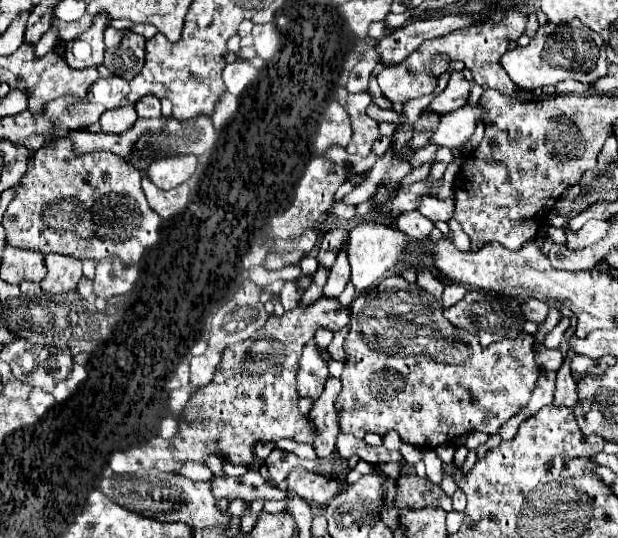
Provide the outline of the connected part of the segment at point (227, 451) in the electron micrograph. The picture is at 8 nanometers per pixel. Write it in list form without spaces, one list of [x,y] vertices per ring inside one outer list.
[[[321,297],[319,301],[315,301],[309,307],[295,307],[291,311],[291,315],[271,315],[265,323],[265,327],[261,327],[257,333],[253,333],[247,341],[241,341],[233,347],[229,347],[223,353],[221,359],[221,367],[215,373],[215,379],[205,385],[199,387],[191,399],[187,401],[183,415],[179,417],[179,431],[181,435],[175,439],[161,439],[161,437],[153,437],[147,443],[135,445],[127,451],[117,451],[111,455],[111,469],[117,475],[123,473],[135,473],[139,469],[151,469],[157,467],[159,471],[165,473],[177,473],[181,469],[181,465],[185,461],[203,461],[207,453],[215,453],[219,455],[223,461],[229,461],[233,465],[249,465],[253,461],[253,445],[257,441],[279,441],[283,437],[291,437],[299,443],[313,443],[313,425],[307,421],[307,417],[303,417],[303,413],[297,407],[299,401],[299,393],[295,387],[295,375],[299,369],[299,355],[303,345],[313,339],[315,331],[319,327],[329,329],[329,331],[337,331],[349,325],[349,309],[343,307],[337,299],[327,299]]]

